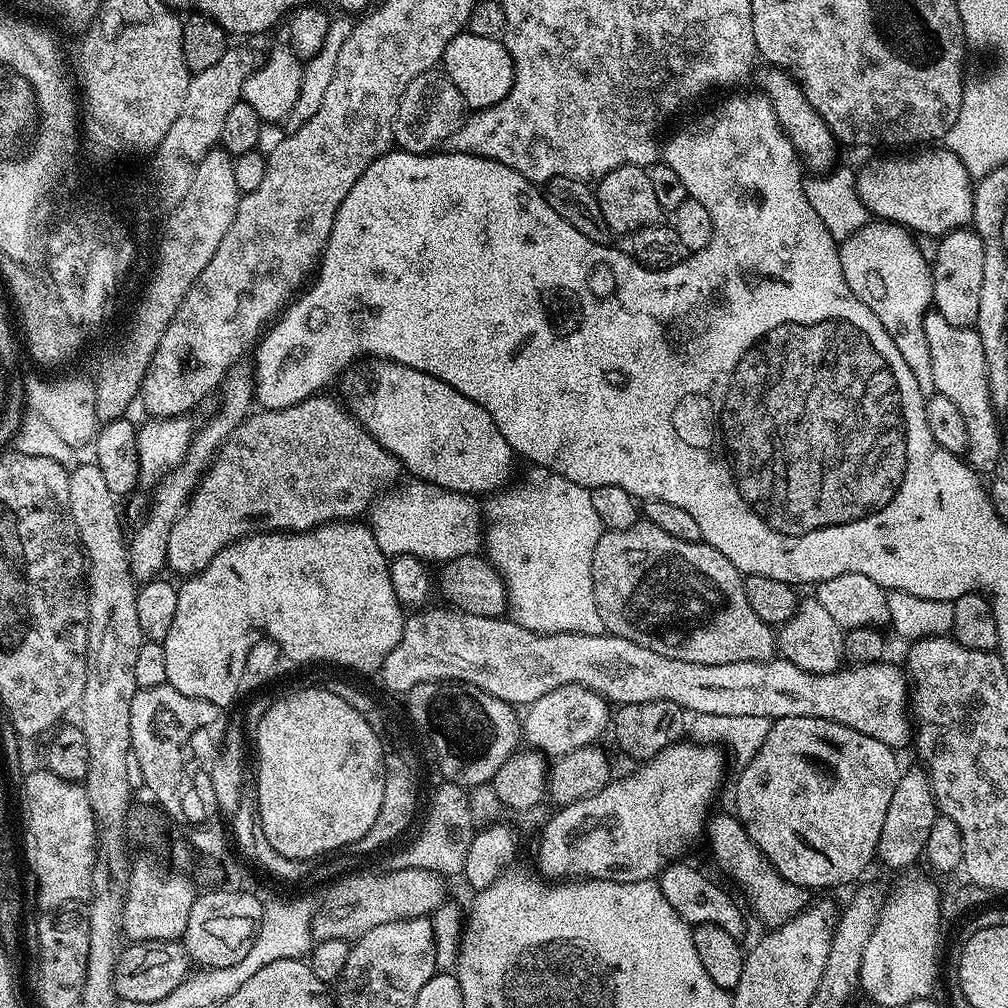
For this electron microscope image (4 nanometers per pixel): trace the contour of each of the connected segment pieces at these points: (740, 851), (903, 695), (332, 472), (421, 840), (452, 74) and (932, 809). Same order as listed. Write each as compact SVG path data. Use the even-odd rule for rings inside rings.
M735 815L714 816L706 824L708 844L721 866L744 887L744 892L748 895L758 919L765 920L768 926L779 926L809 906L809 889L799 888L794 882L782 878L782 874L774 870L774 866L758 850L758 846L754 846L754 842L748 837Z
M432 607L413 611L405 619L398 646L394 646L394 650L390 650L384 660L384 684L392 692L406 694L414 686L426 682L455 682L468 684L486 694L494 694L494 698L507 704L527 706L542 698L542 694L550 694L550 690L567 684L580 684L583 688L594 690L616 706L664 699L666 704L677 703L692 714L754 715L771 722L781 720L784 716L813 716L850 726L850 730L858 730L858 734L878 738L878 742L894 750L900 750L900 747L910 740L910 680L901 665L899 668L896 664L888 664L889 662L858 664L826 674L814 674L783 658L733 664L695 664L666 658L621 636L595 636L581 632L531 632L511 618L475 616L459 610L446 612L442 608Z
M324 395L307 396L302 402L285 408L256 410L253 416L252 413L245 415L244 419L237 424L236 429L225 438L224 445L220 447L219 452L213 456L211 464L201 475L200 483L192 492L192 497L185 504L184 511L176 520L176 525L170 530L170 538L166 542L166 558L168 560L166 568L169 573L171 571L177 572L180 578L194 576L197 572L202 571L223 548L230 546L235 540L242 540L246 536L255 536L257 532L308 532L310 529L318 527L319 524L355 521L364 511L367 513L373 507L374 501L381 493L395 485L392 483L402 476L400 463L356 421L355 416L341 401L339 404L338 401L331 400L330 397Z
M441 781L435 790L422 832L411 842L410 846L394 853L388 860L387 869L392 872L412 869L426 869L445 877L458 876L463 873L466 854L469 853L470 842L476 833L472 824L472 807L463 785Z
M467 30L459 32L450 46L446 46L442 71L454 86L458 86L458 94L462 94L465 105L472 110L502 102L512 88L512 59L507 48L497 38L478 38L478 34L470 34Z
M905 771L901 775L898 786L894 790L894 798L890 798L890 807L886 809L886 818L882 821L882 834L878 838L876 860L884 863L888 868L906 868L916 859L919 861L923 857L926 838L930 836L930 826L934 826L938 815L936 799L932 797L932 787L928 785L927 779L919 771L917 772Z

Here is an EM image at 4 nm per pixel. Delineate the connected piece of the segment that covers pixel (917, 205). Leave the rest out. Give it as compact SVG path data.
M936 147L940 148L933 152L917 151L920 152L917 156L882 158L859 170L857 193L873 217L903 226L920 236L937 238L971 225L973 177L947 147Z

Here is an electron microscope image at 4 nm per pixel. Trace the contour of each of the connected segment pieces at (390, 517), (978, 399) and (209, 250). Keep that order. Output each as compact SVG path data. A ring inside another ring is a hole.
M411 483L401 492L389 491L371 513L370 527L382 554L389 558L417 556L425 562L477 555L482 548L482 512L472 501L475 499L437 484Z
M929 310L924 315L924 329L926 330L926 346L930 346L930 366L934 370L934 386L937 392L941 392L954 406L958 406L958 411L962 413L962 418L966 421L966 438L968 439L968 451L966 453L967 463L972 465L972 469L977 474L992 472L1000 464L1000 455L1004 452L1004 440L1000 437L1000 420L998 409L992 405L990 398L990 382L986 374L986 354L982 354L982 342L978 338L975 327L959 328L950 326L946 318L935 310Z
M211 148L194 170L190 190L186 190L182 202L171 209L169 216L172 217L160 240L152 277L136 304L136 313L128 329L121 334L116 349L105 354L100 373L94 376L97 421L107 422L123 417L132 400L134 404L139 397L148 364L154 358L154 350L158 350L158 342L162 342L166 326L170 326L174 314L178 314L178 306L182 306L182 298L186 298L198 274L202 274L210 258L214 258L214 250L222 246L222 238L226 238L226 230L230 230L230 222L234 222L242 195L234 182L232 163L233 159L223 148Z

